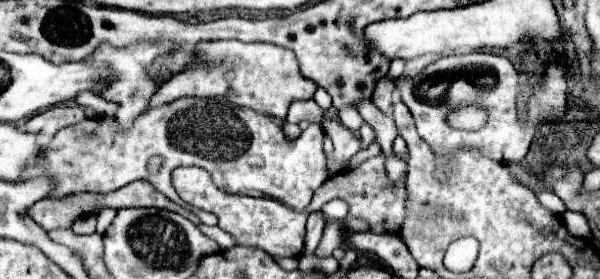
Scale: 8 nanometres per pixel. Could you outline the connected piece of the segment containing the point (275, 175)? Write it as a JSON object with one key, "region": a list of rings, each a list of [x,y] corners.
{"region":[[[182,97],[176,103],[142,113],[134,121],[134,125],[128,133],[120,133],[118,125],[110,125],[110,121],[106,121],[106,119],[86,119],[84,123],[76,123],[68,129],[58,131],[54,135],[54,139],[48,143],[48,147],[44,147],[44,151],[40,153],[40,159],[38,159],[38,163],[44,165],[44,175],[48,175],[56,181],[56,187],[48,197],[66,197],[70,193],[82,193],[82,191],[108,193],[108,191],[116,191],[116,189],[120,189],[132,181],[138,181],[138,179],[148,181],[148,177],[150,177],[148,169],[146,169],[148,159],[154,155],[160,155],[164,159],[164,165],[162,165],[160,173],[154,175],[154,187],[158,191],[162,191],[168,199],[172,199],[178,205],[186,207],[188,211],[196,213],[198,219],[206,225],[217,225],[217,217],[213,213],[196,209],[196,207],[184,203],[178,197],[178,193],[172,187],[172,179],[170,179],[172,169],[182,167],[182,165],[196,165],[196,167],[208,169],[212,173],[214,183],[218,187],[228,189],[228,193],[250,195],[250,197],[270,197],[270,199],[284,203],[286,207],[290,207],[294,211],[304,211],[310,205],[316,187],[320,187],[328,179],[326,157],[322,151],[322,143],[324,143],[322,127],[310,125],[306,131],[302,131],[302,135],[296,141],[288,143],[282,127],[272,123],[272,117],[268,117],[268,115],[258,115],[256,111],[252,111],[248,107],[234,107],[232,103],[228,103],[222,97],[214,99],[214,117],[212,117],[212,109],[208,109],[208,107],[210,107],[210,103],[206,103],[206,99]]]}

